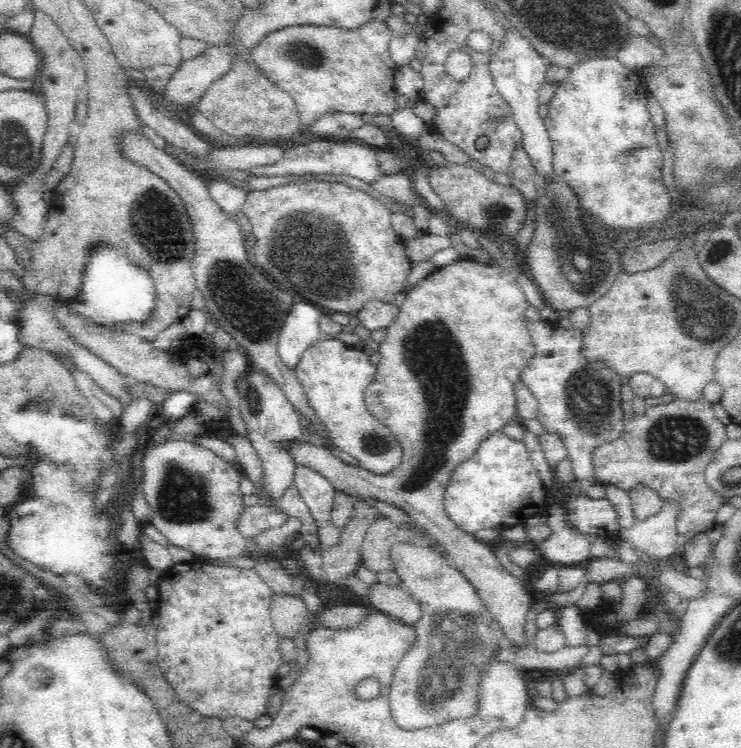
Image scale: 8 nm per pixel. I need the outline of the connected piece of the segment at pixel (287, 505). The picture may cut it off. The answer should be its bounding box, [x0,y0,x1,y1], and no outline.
[278,486,322,550]

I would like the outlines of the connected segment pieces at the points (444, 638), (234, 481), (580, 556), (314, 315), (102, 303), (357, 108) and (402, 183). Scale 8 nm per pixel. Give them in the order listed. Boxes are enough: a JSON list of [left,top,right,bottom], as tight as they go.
[[390,542,502,732],[140,440,254,560],[500,504,590,568],[278,302,322,372],[64,248,156,330],[248,20,398,126],[372,174,418,206]]

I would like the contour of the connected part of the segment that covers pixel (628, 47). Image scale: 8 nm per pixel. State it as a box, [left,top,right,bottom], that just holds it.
[618,36,664,70]

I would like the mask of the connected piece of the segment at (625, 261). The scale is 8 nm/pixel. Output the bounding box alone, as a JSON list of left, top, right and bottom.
[622,238,680,272]

